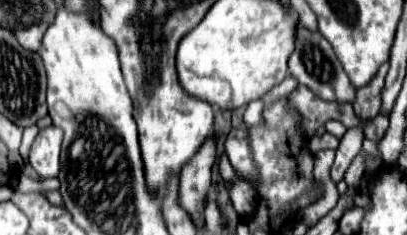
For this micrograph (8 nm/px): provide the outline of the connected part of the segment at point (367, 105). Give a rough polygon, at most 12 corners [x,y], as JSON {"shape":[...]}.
{"shape":[[389,64],[359,88],[353,108],[361,122],[381,112],[381,90]]}

